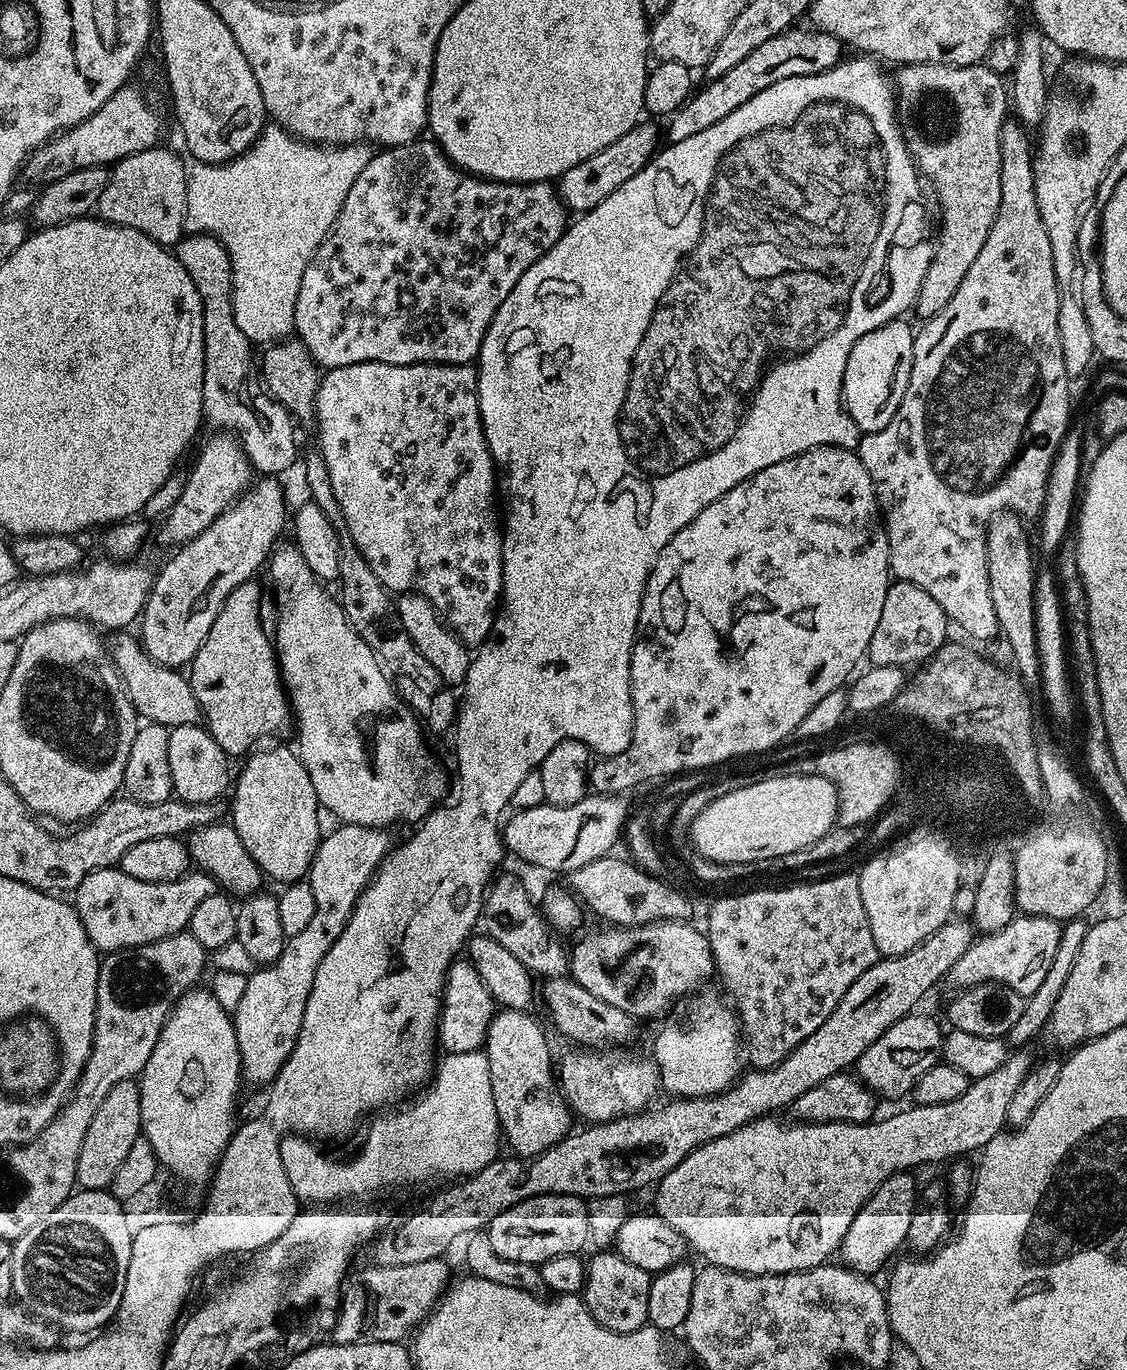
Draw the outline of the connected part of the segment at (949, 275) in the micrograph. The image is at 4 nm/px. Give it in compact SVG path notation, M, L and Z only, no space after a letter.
M981 62L970 66L946 66L945 64L905 64L894 76L898 85L898 110L904 117L902 124L904 138L908 142L908 152L916 163L916 170L925 181L932 183L936 200L941 204L938 216L938 239L934 244L932 265L916 296L914 312L920 318L937 316L954 298L966 270L974 266L974 258L986 243L986 234L998 218L998 202L1002 202L1002 146L1000 135L1004 121L1010 116L1010 92L1003 75L988 68Z

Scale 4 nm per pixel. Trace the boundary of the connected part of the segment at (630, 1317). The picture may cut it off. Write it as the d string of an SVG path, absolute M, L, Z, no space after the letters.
M596 1250L586 1260L582 1299L588 1312L611 1332L633 1332L648 1324L653 1273L626 1262L615 1250Z

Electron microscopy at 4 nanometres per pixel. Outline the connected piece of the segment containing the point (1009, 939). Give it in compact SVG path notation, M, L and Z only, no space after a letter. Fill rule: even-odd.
M1017 915L1002 930L983 935L950 966L946 984L952 990L973 988L979 984L1005 984L1010 990L1018 990L1027 998L1038 990L1038 985L1050 971L1050 962L1054 962L1054 954L1058 951L1061 925L1050 918L1041 916Z

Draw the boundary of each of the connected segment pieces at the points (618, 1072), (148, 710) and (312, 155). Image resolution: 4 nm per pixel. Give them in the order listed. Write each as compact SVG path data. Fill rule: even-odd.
M708 1000L700 1004L692 1012L688 1024L679 1028L672 1024L664 1028L656 1036L652 1044L652 1060L656 1068L648 1060L639 1060L631 1056L628 1050L576 1050L558 1064L558 1083L568 1101L571 1111L584 1122L605 1122L617 1120L620 1116L630 1116L645 1111L656 1092L656 1072L660 1075L660 1088L669 1092L672 1098L691 1098L693 1096L716 1096L732 1087L742 1075L742 1029L740 1021L727 1003L719 1004L716 1000Z
M116 634L110 640L110 655L112 664L118 670L124 689L128 691L128 697L136 707L137 717L153 724L162 724L171 730L183 724L200 724L202 713L198 698L194 698L189 677L183 671L168 668L159 664L145 650L143 643L135 635Z
M275 122L265 123L260 136L246 149L242 155L235 156L224 164L193 163L187 169L188 189L186 190L185 233L204 232L207 236L218 238L228 247L228 257L232 263L232 309L234 310L234 322L238 322L238 330L246 334L253 345L269 346L279 341L287 341L294 332L294 306L298 302L298 286L302 286L302 274L306 274L306 266L310 258L318 250L329 232L332 231L334 222L342 210L342 202L346 202L346 194L350 194L350 186L358 179L358 174L366 170L366 162L370 155L367 143L341 144L339 146L325 146L323 144L310 144L307 140L300 140L292 136L285 128Z

